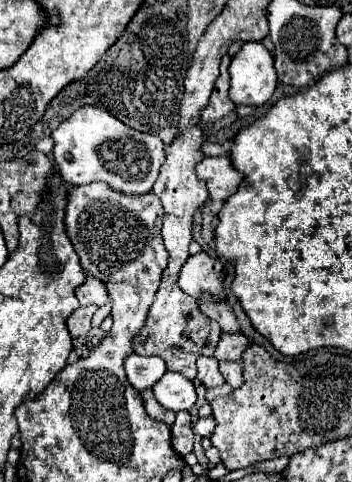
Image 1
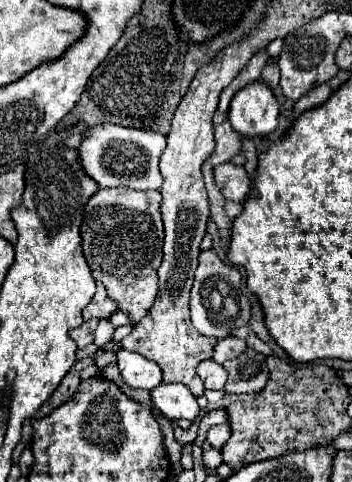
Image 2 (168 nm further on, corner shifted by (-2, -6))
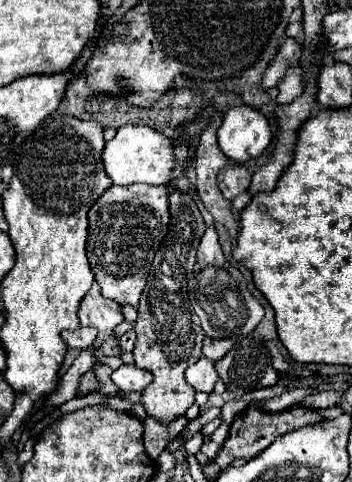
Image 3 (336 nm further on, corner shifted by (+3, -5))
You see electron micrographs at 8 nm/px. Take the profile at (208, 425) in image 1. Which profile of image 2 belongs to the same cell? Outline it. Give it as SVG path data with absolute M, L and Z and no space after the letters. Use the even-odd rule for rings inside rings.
M221 424L221 426L213 426L209 432L207 432L207 442L213 446L213 448L223 448L223 444L229 440L229 424Z

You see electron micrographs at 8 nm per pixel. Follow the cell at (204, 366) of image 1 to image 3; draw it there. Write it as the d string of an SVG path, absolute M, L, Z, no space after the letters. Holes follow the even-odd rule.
M202 357L200 361L196 361L196 365L190 365L186 369L186 381L196 389L196 391L204 391L204 393L212 393L214 383L218 381L218 373L214 369L214 361Z

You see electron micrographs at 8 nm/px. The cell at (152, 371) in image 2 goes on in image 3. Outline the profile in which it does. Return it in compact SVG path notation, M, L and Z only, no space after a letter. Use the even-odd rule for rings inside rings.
M122 365L112 373L112 381L122 391L144 391L152 383L152 375L136 365Z

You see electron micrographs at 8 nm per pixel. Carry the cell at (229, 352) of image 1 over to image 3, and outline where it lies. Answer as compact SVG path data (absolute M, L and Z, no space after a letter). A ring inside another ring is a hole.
M206 337L206 339L204 339L202 353L204 353L204 357L208 357L210 361L218 361L218 359L222 359L222 357L230 351L232 345L234 345L232 339L210 339L210 337Z

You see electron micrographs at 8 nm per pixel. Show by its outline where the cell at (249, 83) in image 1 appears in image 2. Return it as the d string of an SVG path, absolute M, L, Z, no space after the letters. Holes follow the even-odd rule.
M263 80L247 84L229 106L229 122L243 136L269 136L277 128L277 116L279 104Z

